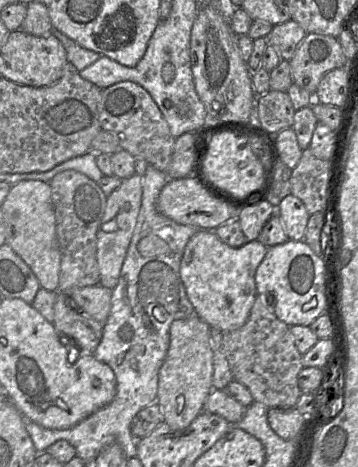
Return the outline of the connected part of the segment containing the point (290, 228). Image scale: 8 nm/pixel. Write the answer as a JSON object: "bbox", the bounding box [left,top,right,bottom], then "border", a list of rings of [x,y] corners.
{"bbox":[277,195,310,240],"border":[[[288,195],[277,207],[288,240],[303,240],[310,214],[303,202],[293,195]]]}

